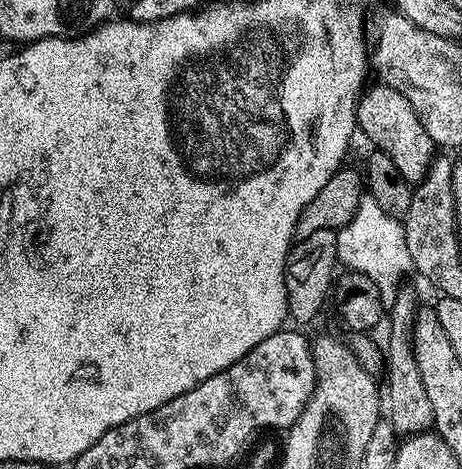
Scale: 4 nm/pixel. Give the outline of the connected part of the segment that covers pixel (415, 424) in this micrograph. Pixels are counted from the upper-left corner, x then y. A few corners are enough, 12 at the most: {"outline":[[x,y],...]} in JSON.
{"outline":[[416,292],[390,307],[386,412],[398,434],[435,425],[414,352]]}

